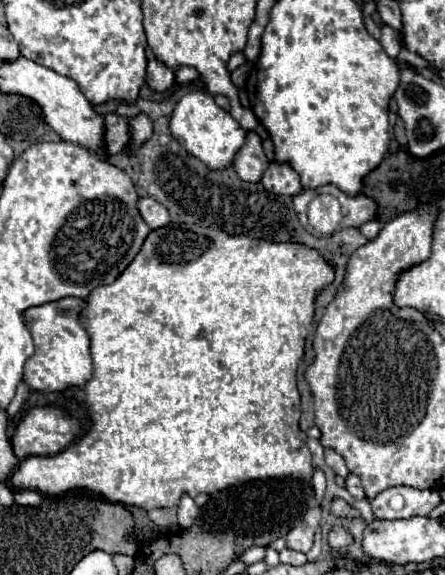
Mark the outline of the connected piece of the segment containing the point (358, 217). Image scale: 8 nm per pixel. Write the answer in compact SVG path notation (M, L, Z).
M324 185L324 187L318 187L318 189L306 189L302 193L308 193L310 191L310 201L316 197L316 195L322 195L322 193L330 193L334 195L340 205L342 205L342 221L340 221L340 227L360 227L362 223L366 221L372 221L376 217L376 203L374 199L366 197L366 195L356 195L356 197L350 197L346 193L342 193L338 187L334 185Z

